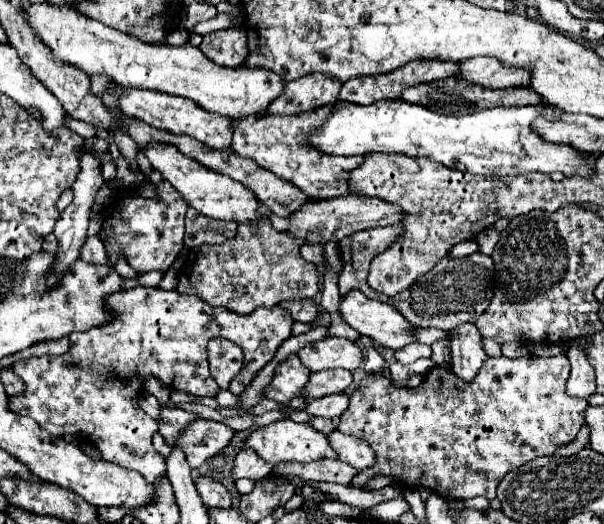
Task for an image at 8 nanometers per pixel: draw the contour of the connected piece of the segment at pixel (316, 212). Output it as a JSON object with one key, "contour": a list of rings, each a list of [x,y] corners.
{"contour":[[[349,194],[349,196],[341,196],[341,198],[331,198],[331,200],[309,202],[305,208],[301,208],[301,212],[295,212],[293,216],[289,216],[289,220],[291,220],[289,234],[297,236],[297,238],[305,238],[311,244],[329,242],[329,240],[339,242],[345,236],[349,236],[351,232],[399,224],[403,218],[405,218],[405,212],[397,204],[389,204],[385,200],[371,198],[371,196]]]}

